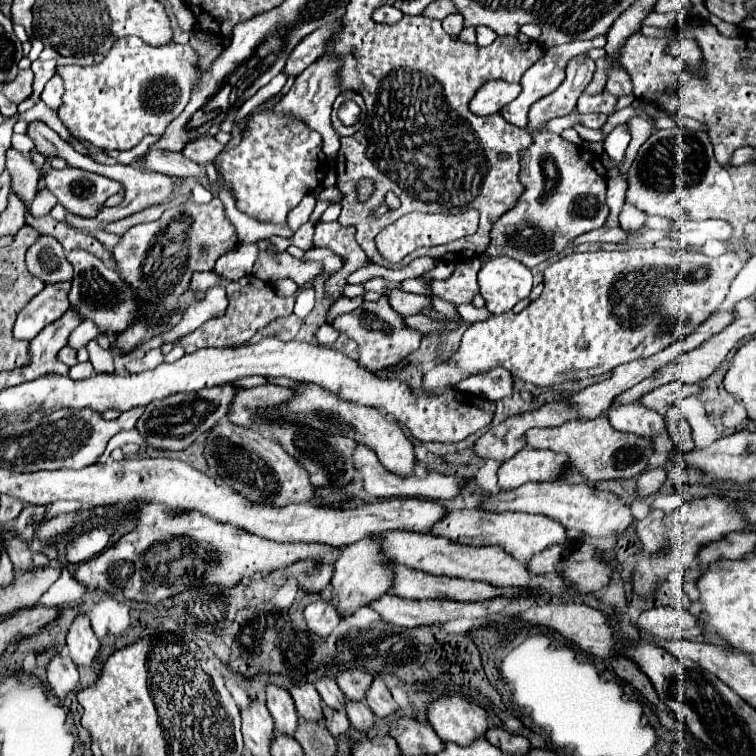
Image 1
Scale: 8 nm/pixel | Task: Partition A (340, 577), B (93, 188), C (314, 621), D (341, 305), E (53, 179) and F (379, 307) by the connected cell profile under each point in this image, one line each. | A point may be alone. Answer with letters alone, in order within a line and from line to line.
A
B E
C
D
F

